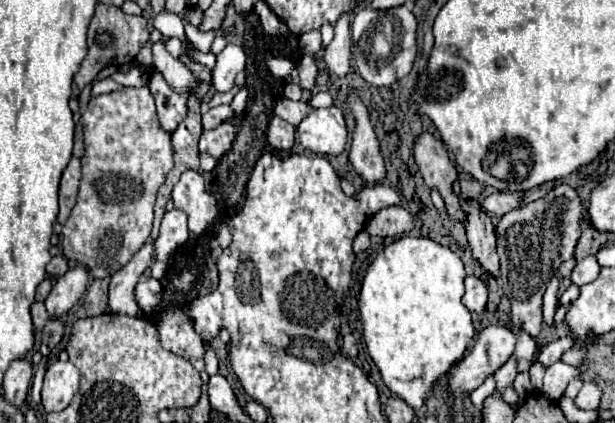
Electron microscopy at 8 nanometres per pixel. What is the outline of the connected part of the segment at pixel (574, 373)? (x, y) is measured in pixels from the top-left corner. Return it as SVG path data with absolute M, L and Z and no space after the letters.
M559 360L547 367L543 378L542 394L549 400L558 401L563 396L569 382L579 375L580 372L575 367Z

